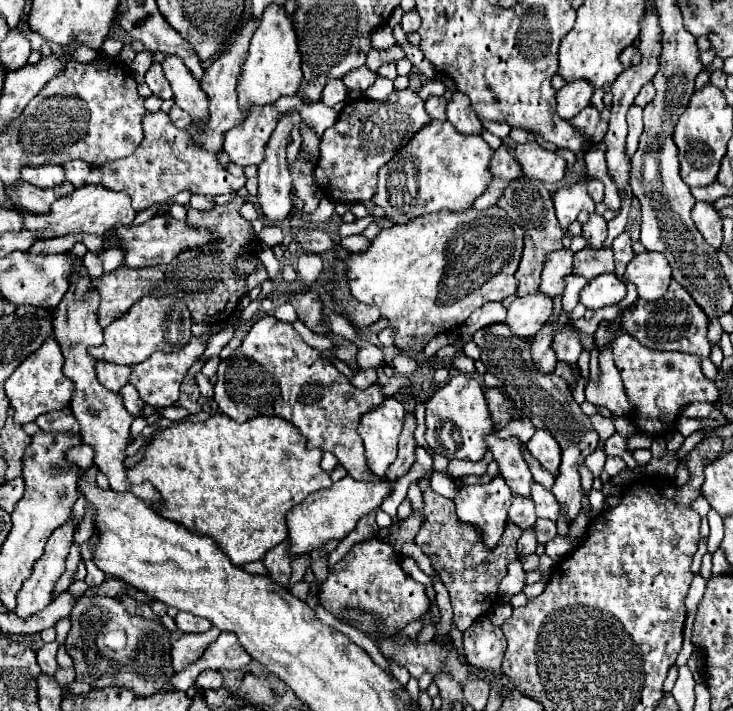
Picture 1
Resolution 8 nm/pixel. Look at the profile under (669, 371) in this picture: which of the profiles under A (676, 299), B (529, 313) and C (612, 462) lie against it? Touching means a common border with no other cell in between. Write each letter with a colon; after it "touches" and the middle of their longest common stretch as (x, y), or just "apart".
A: touches (659, 349)
B: apart
C: apart

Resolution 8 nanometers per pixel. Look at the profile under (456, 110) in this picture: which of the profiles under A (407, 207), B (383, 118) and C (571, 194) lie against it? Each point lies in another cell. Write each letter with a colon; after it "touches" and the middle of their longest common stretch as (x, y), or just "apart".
A: touches (459, 131)
B: apart
C: apart

